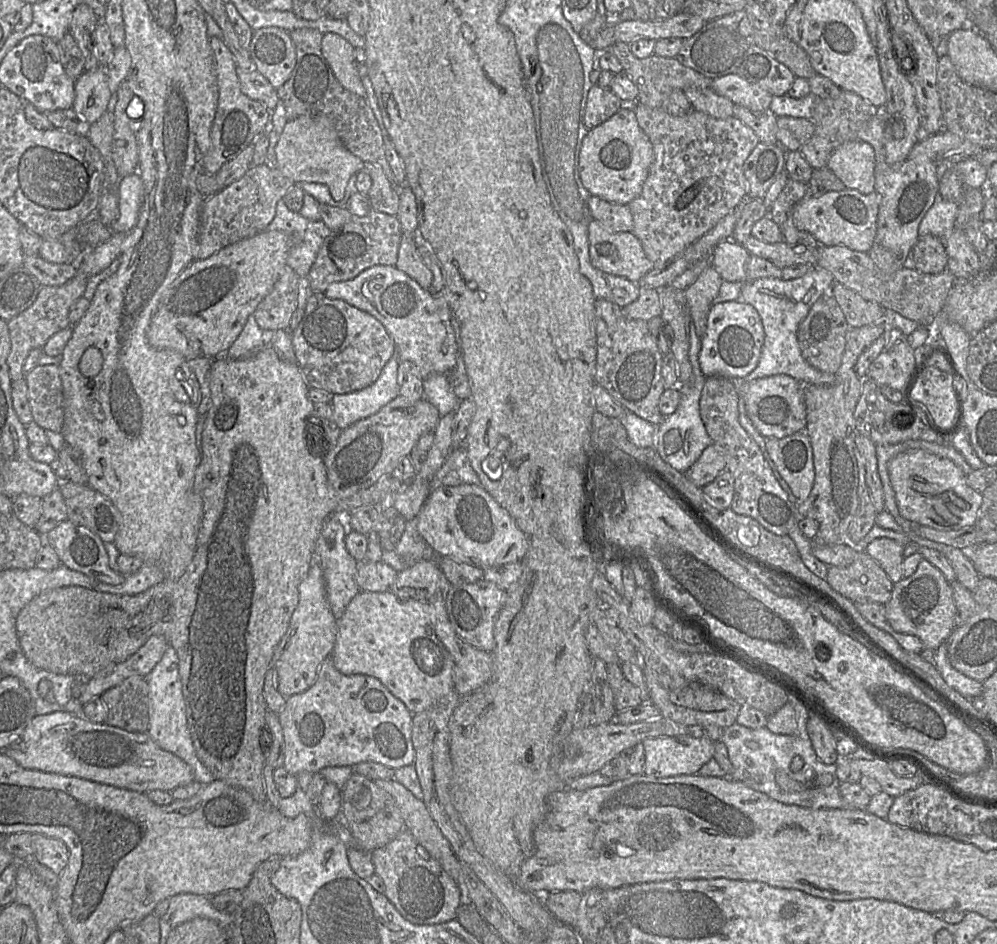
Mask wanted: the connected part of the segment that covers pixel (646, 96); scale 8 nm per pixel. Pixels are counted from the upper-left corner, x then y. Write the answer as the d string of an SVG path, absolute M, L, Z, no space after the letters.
M616 41L609 49L614 54L623 67L623 73L626 74L638 89L637 103L641 103L650 108L663 108L663 103L668 95L674 90L682 90L689 87L706 88L711 87L713 79L685 67L674 58L666 58L652 54L651 56L639 59L633 55L629 44Z

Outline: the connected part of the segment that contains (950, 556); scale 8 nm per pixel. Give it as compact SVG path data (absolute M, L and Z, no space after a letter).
M915 533L906 534L910 541L917 543L919 547L926 547L942 553L950 562L956 580L970 592L973 592L976 589L981 577L974 568L972 561L961 549L921 538Z

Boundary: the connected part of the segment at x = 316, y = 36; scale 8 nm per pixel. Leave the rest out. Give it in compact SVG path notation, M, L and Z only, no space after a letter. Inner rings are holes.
M299 28L289 34L296 51L296 64L289 79L277 89L288 121L304 115L328 117L344 147L363 162L379 165L391 184L398 189L394 173L386 159L382 133L374 113L365 98L350 92L336 79L322 54L323 33L312 28Z

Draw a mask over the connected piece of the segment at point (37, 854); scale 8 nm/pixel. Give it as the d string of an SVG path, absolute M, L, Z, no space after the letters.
M32 834L33 858L51 869L58 876L63 872L69 860L69 849L59 839L42 834Z

